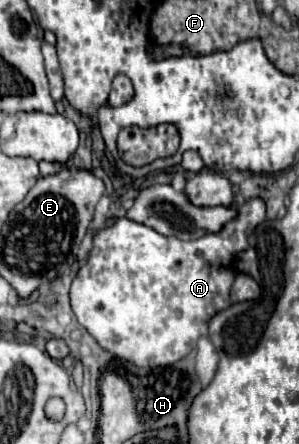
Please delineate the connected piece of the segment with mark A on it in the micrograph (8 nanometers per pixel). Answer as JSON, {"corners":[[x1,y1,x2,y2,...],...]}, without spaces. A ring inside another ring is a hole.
{"corners":[[261,198,235,202,231,208,237,210,233,220,229,220,217,234,205,234,197,240,169,238,129,218,119,218,115,224,97,232,93,252,87,264,79,268,69,294,71,310,79,324,103,350,135,366,157,368,185,358,201,338,208,338,209,320,229,306,229,288,235,280,231,262,241,250,249,248,249,234,265,220,265,202]]}

